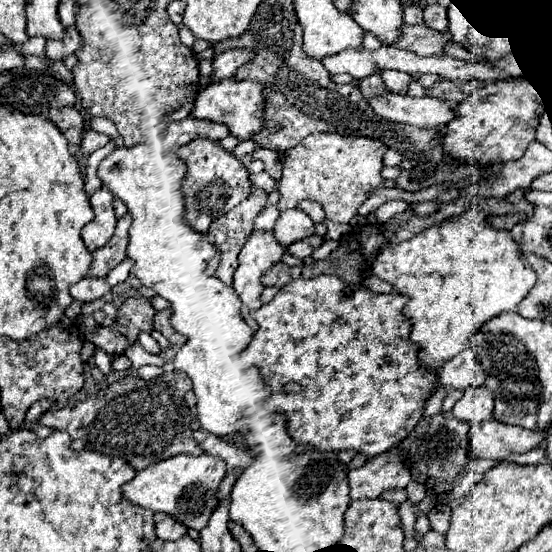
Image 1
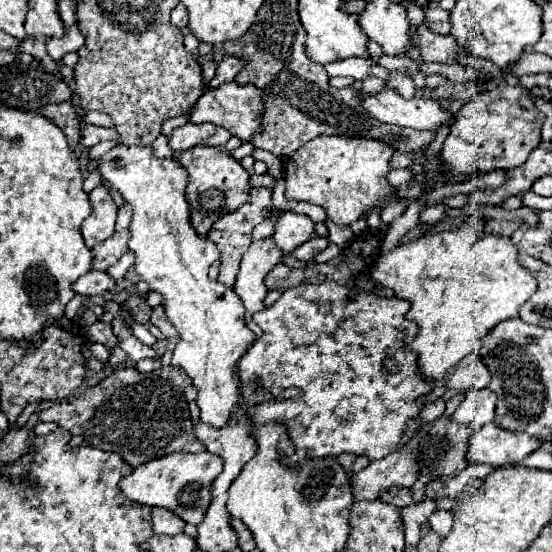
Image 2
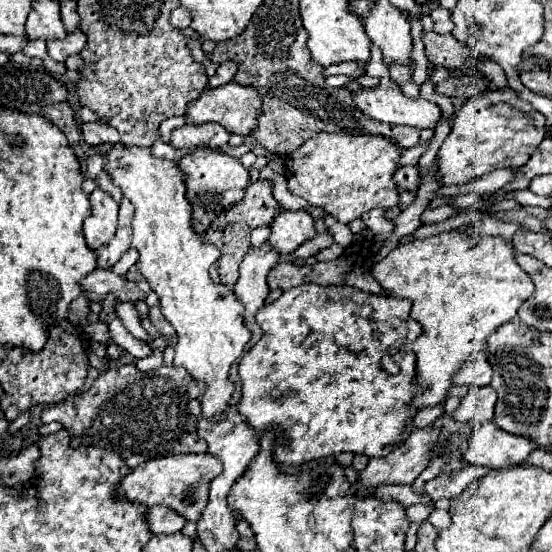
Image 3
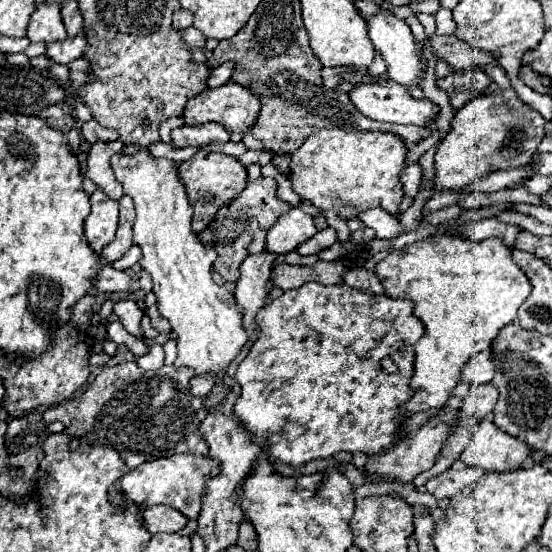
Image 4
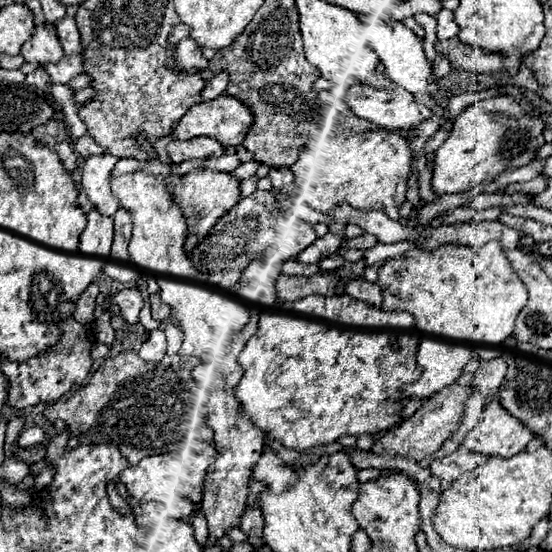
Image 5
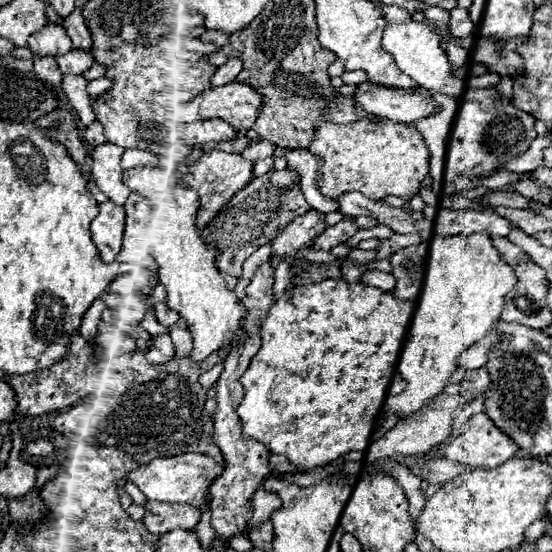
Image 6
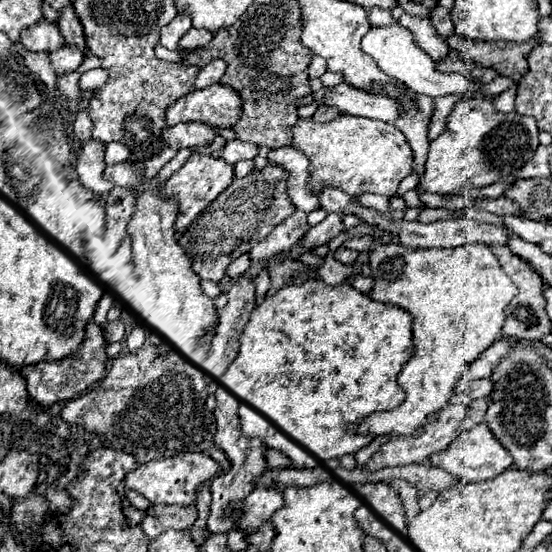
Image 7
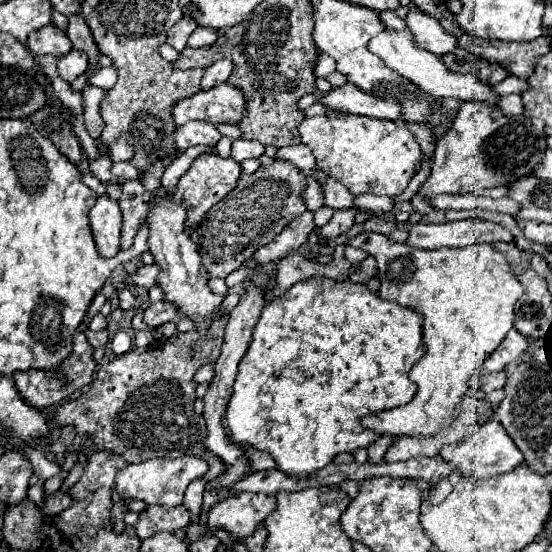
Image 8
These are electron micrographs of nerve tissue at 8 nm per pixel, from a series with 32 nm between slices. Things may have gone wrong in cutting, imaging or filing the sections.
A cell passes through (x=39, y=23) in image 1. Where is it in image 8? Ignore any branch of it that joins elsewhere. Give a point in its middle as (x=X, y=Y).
(x=52, y=41)

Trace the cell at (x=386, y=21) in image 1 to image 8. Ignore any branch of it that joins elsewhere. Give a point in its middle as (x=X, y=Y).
(x=398, y=49)

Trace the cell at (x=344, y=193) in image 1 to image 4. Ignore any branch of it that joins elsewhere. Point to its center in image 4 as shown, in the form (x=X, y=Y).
(x=346, y=171)

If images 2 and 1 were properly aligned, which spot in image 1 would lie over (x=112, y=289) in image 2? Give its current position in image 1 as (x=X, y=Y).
(x=114, y=293)

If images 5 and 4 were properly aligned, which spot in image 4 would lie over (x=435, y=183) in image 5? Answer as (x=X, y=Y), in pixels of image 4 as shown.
(x=435, y=180)

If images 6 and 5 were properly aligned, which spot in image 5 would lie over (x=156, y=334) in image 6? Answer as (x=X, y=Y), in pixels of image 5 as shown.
(x=150, y=327)

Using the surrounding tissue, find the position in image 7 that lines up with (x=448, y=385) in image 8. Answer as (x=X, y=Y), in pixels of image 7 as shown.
(x=436, y=389)

